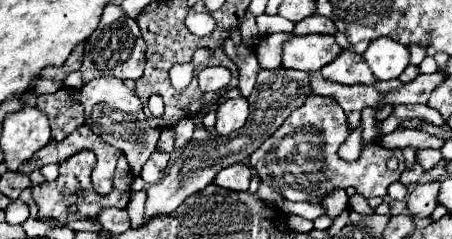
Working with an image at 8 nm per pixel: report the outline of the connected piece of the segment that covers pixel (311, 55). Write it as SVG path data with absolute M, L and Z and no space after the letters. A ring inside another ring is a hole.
M311 34L311 36L293 36L283 44L281 68L315 72L329 64L341 52L333 36Z

